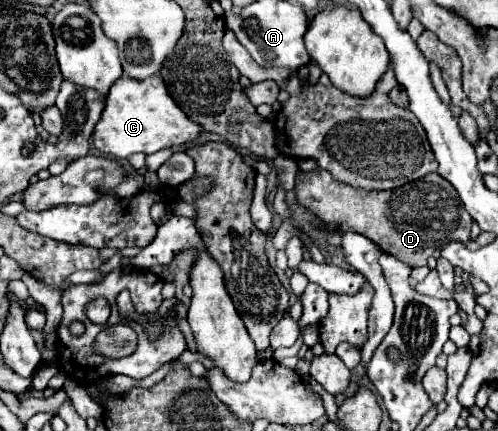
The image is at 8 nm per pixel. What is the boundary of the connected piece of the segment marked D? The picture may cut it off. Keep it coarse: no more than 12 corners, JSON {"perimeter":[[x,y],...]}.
{"perimeter":[[316,167],[298,203],[410,267],[472,217],[438,173],[392,191]]}

